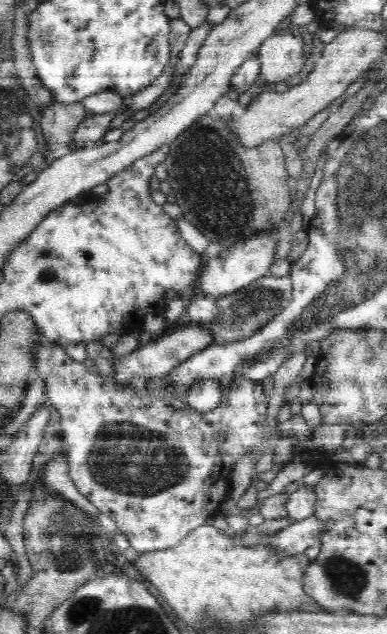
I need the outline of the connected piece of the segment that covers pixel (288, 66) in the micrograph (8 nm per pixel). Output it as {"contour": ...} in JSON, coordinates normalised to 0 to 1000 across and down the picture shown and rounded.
{"contour":[[[749,43],[690,58],[656,90],[669,123],[698,137],[755,118],[775,118],[788,103],[786,74],[786,62],[775,55],[762,58]]]}

